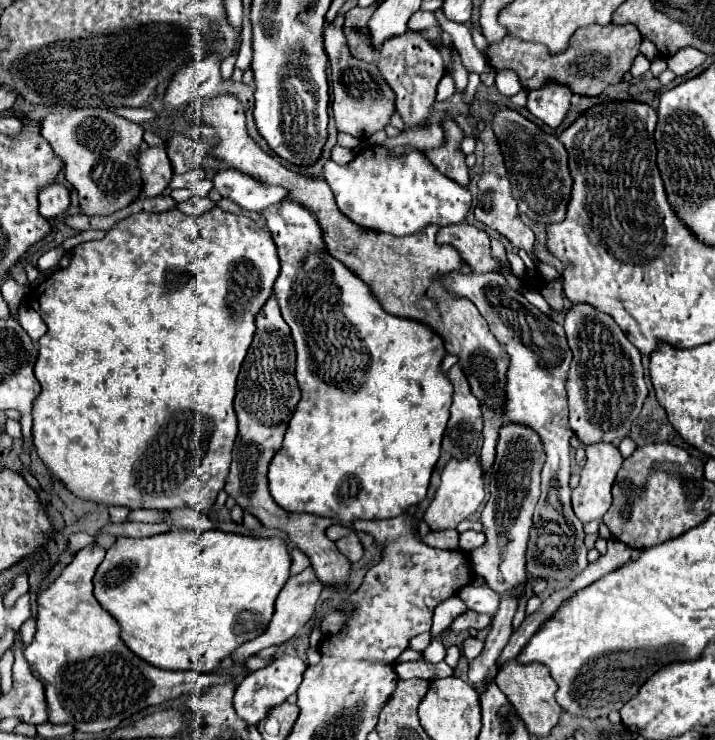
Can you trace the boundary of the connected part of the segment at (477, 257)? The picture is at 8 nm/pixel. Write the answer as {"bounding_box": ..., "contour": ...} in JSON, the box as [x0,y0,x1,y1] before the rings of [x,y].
{"bounding_box":[436,222,500,272],"contour":[[[468,222],[440,228],[436,234],[436,242],[454,246],[464,262],[472,268],[472,272],[500,270],[498,262],[490,254],[490,236],[484,230],[470,226]]]}

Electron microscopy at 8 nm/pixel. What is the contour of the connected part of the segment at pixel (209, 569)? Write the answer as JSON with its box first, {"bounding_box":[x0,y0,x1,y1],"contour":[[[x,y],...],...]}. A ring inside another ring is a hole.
{"bounding_box":[94,530,292,672],"contour":[[[172,530],[172,532],[156,534],[150,538],[116,538],[114,546],[110,550],[106,550],[106,558],[98,566],[98,572],[94,576],[94,596],[122,626],[122,640],[128,644],[128,648],[132,648],[134,654],[140,656],[142,660],[148,660],[148,664],[166,668],[166,670],[212,672],[218,662],[228,658],[244,642],[250,642],[256,636],[262,636],[266,632],[266,628],[274,616],[276,596],[278,596],[280,588],[284,586],[284,582],[290,578],[290,566],[292,566],[292,558],[290,558],[288,546],[282,538],[254,538],[254,536],[222,532],[222,530],[206,530],[206,532]]]}

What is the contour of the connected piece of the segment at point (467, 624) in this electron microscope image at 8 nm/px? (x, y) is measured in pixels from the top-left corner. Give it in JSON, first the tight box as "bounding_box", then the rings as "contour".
{"bounding_box":[450,610,492,632],"contour":[[[466,610],[466,612],[462,612],[460,616],[454,618],[454,622],[450,624],[450,630],[454,630],[454,632],[470,630],[470,628],[482,630],[482,628],[486,628],[490,622],[492,622],[492,616],[488,616],[488,614],[478,614],[478,612],[472,612],[472,610]]]}

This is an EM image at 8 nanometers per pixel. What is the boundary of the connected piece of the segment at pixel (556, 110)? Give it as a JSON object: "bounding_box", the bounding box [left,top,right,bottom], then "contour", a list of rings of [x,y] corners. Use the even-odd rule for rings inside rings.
{"bounding_box":[526,82,574,128],"contour":[[[560,82],[544,84],[542,88],[528,92],[526,108],[542,122],[556,128],[564,120],[568,108],[570,108],[572,96],[574,96],[574,92],[566,84],[560,84]]]}

